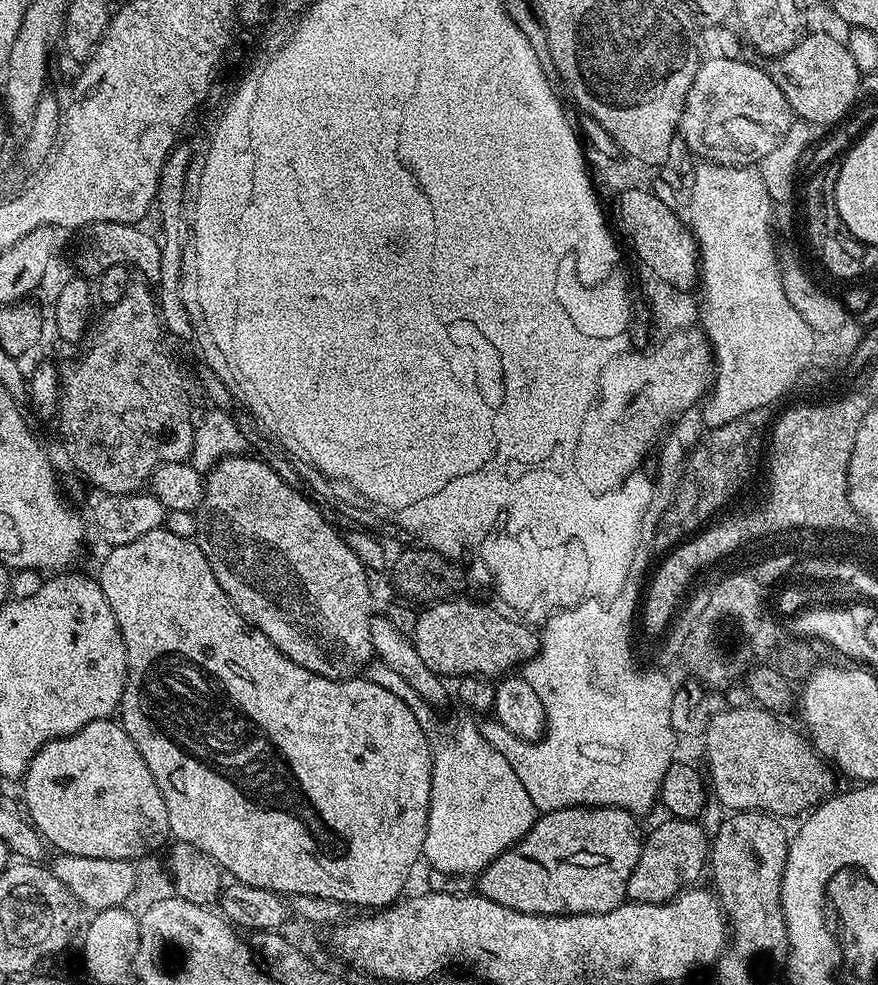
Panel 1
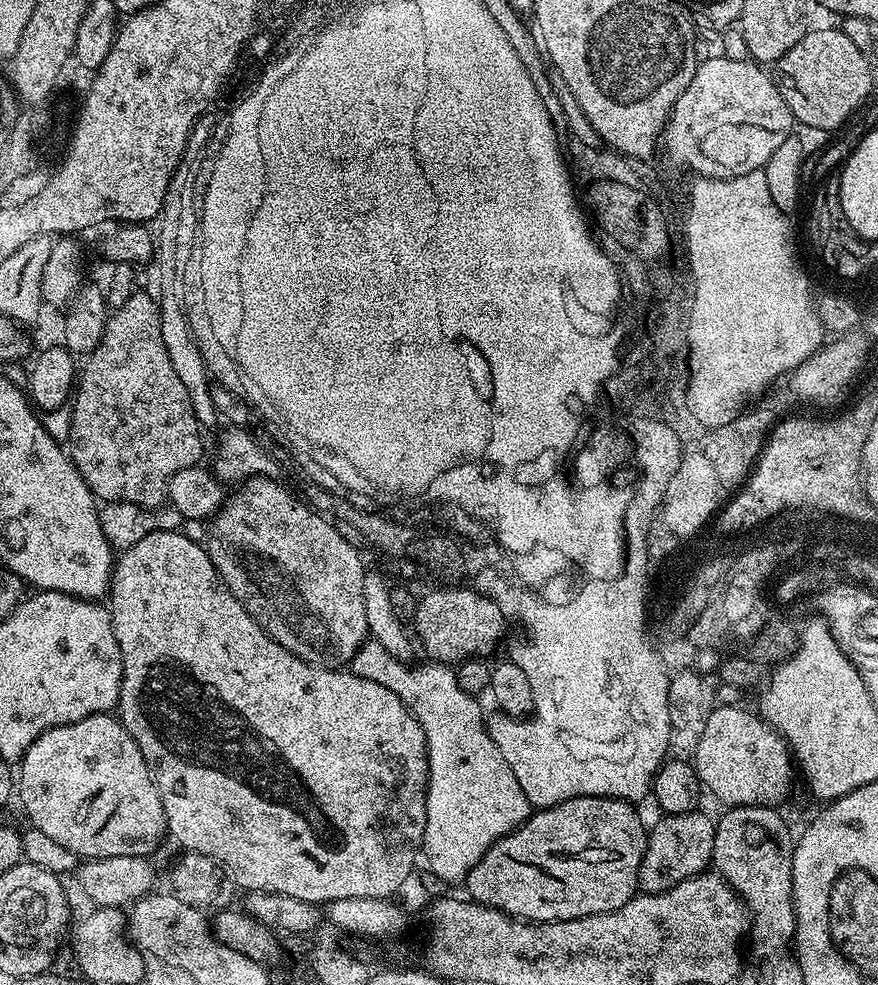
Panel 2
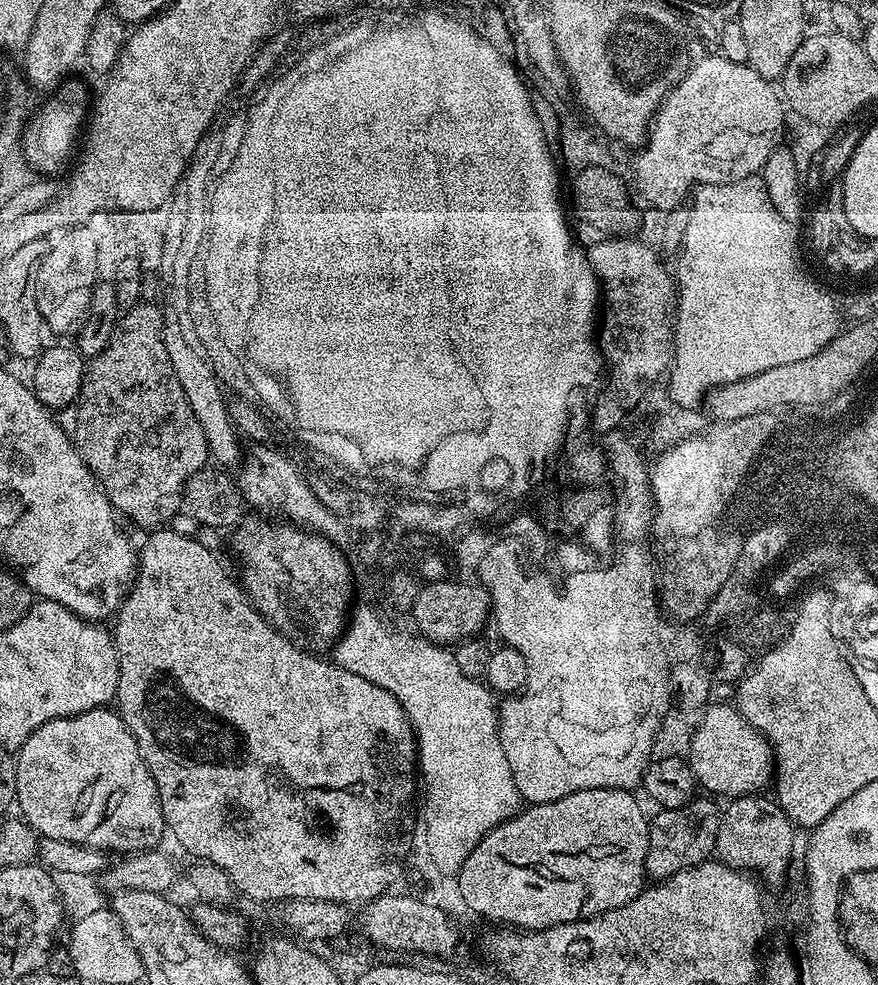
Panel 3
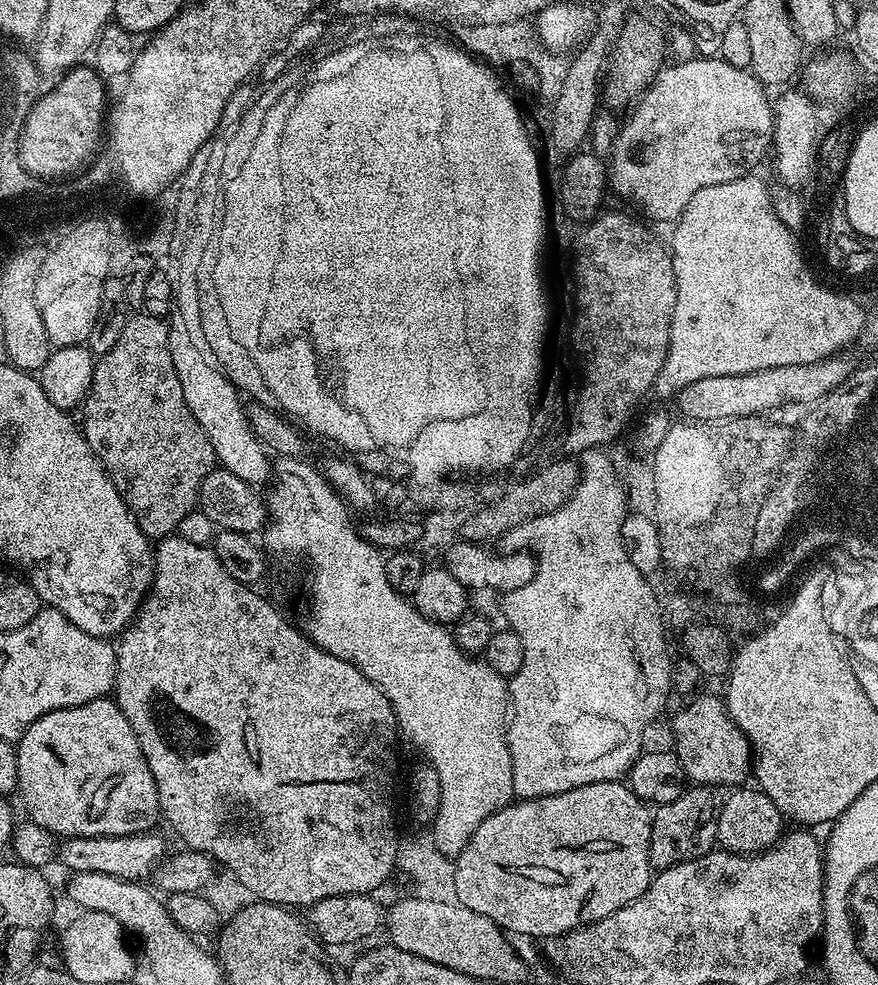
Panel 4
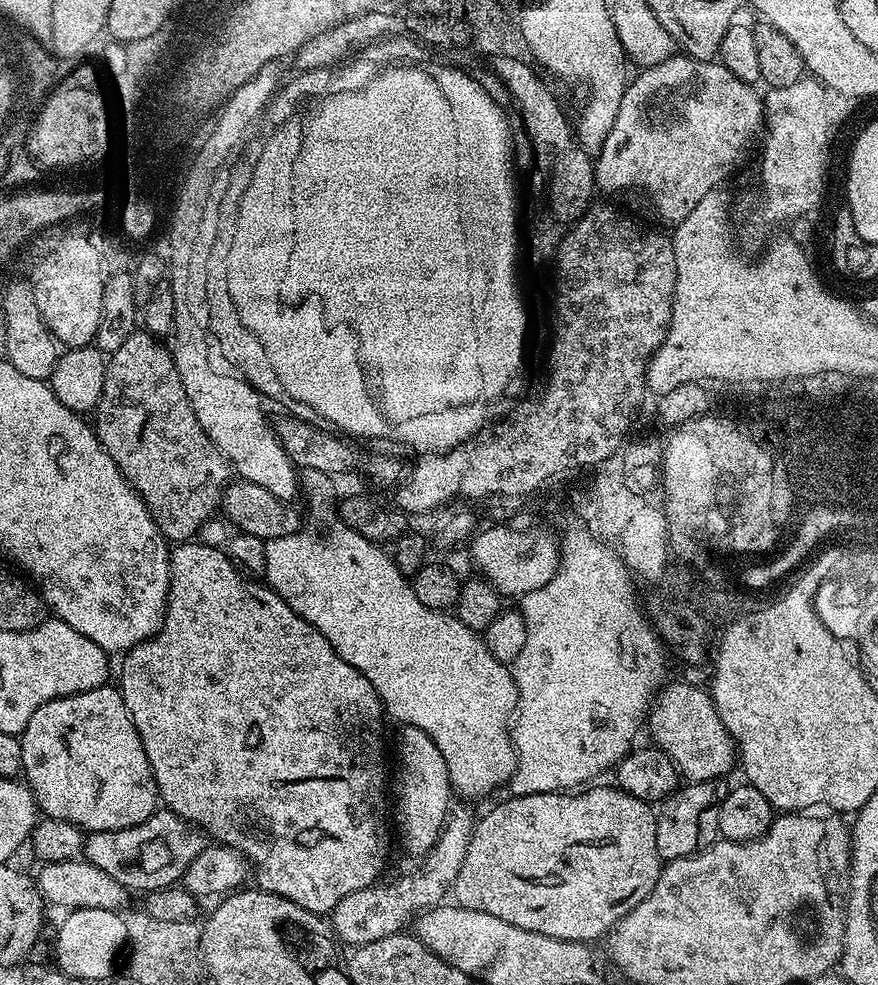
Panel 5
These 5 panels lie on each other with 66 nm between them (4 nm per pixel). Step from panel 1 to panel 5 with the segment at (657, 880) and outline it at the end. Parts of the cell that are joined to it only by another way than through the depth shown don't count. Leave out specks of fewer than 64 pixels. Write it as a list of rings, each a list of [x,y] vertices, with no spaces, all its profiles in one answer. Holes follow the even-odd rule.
[[[720,778],[685,783],[659,805],[656,812],[656,841],[661,861],[686,858],[705,847],[709,839],[708,824],[710,828],[710,821],[729,790],[729,785],[724,783]]]

